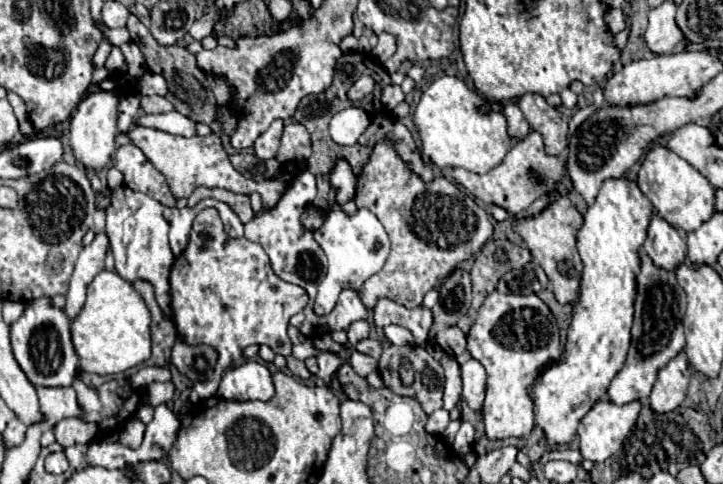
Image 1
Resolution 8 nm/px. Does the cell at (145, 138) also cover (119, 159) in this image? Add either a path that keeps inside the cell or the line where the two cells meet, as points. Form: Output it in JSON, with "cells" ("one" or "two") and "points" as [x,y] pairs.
{"cells":"two","points":[[132,142],[141,149],[147,156],[147,159],[155,166],[155,169],[163,175],[176,200]]}

